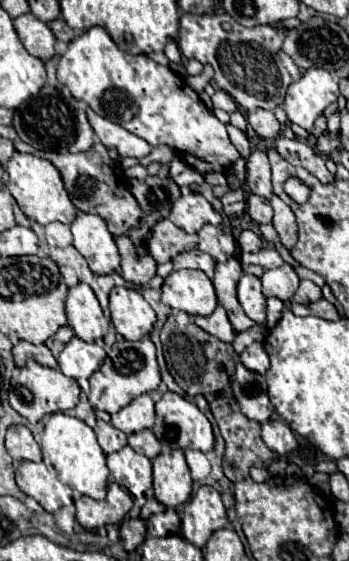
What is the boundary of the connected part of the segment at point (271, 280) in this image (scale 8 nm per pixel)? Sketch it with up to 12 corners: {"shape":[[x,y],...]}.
{"shape":[[289,264],[265,270],[263,294],[283,302],[299,288]]}

